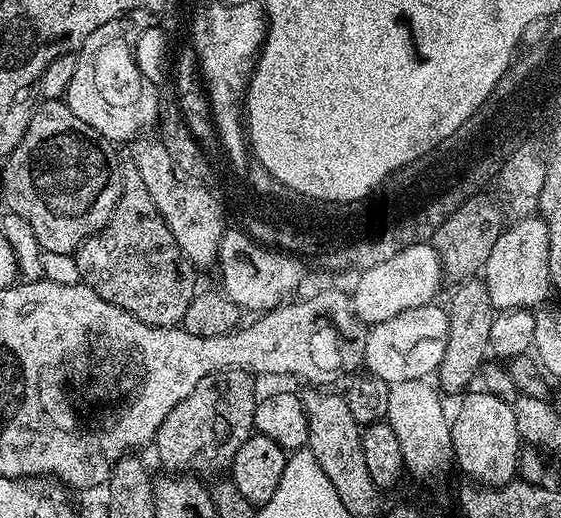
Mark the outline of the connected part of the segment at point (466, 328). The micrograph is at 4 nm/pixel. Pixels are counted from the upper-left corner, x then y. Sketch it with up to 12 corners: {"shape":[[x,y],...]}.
{"shape":[[482,278],[456,287],[437,372],[462,396],[489,355],[497,314]]}

